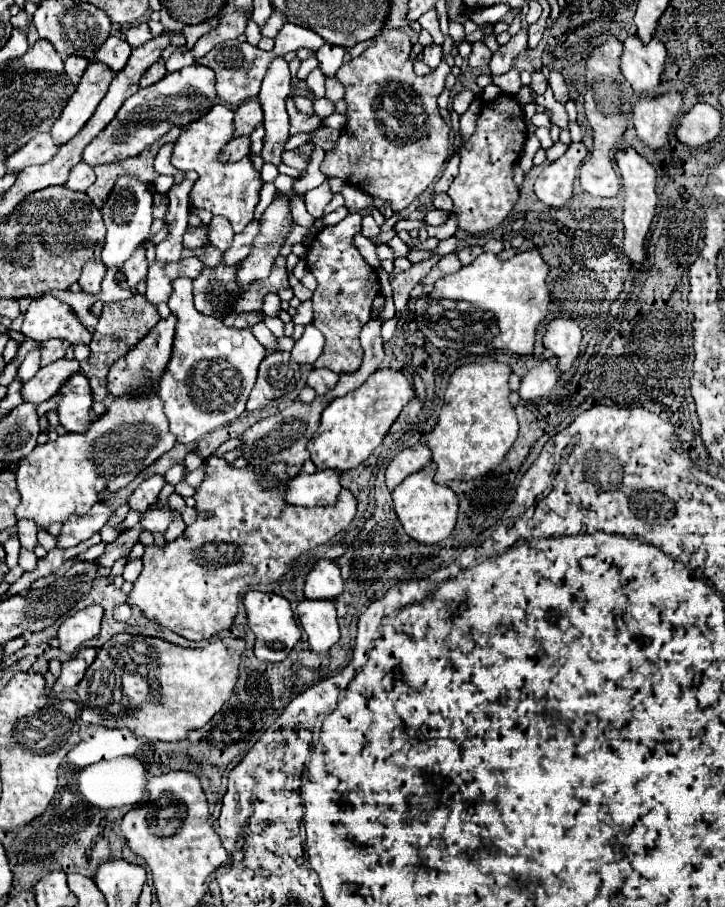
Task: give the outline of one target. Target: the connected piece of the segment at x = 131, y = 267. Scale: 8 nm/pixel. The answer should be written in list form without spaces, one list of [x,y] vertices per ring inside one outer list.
[[[142,245],[140,249],[136,249],[136,253],[132,253],[132,257],[128,261],[124,261],[124,265],[120,265],[120,271],[126,275],[128,285],[136,287],[138,281],[142,281],[146,277],[146,271],[148,271],[146,247]]]

